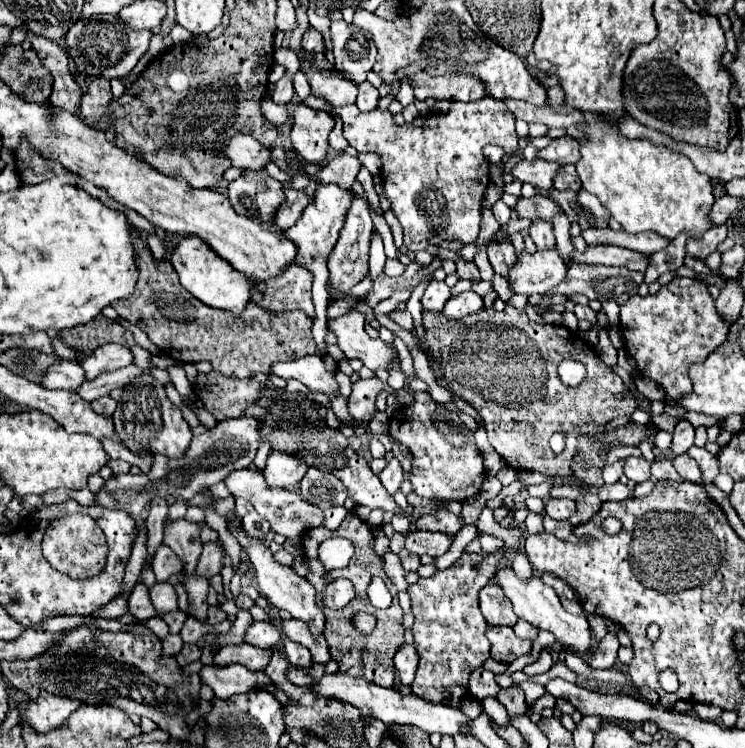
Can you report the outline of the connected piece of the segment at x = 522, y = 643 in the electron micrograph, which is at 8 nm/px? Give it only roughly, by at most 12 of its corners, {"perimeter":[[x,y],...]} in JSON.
{"perimeter":[[489,626],[491,658],[511,664],[531,654],[531,642],[509,626]]}

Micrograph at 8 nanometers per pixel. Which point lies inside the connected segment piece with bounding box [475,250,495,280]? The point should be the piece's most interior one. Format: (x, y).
(481, 260)

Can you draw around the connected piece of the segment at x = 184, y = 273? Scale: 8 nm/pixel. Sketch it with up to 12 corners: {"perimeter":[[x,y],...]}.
{"perimeter":[[181,238],[171,258],[197,300],[235,316],[251,284],[199,238]]}

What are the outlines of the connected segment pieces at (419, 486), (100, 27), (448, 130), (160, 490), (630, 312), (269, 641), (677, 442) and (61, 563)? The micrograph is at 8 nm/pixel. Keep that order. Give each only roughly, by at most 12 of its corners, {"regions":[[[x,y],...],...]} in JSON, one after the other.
{"regions":[[[427,392],[393,414],[415,494],[479,494],[483,456],[457,412]],[[117,14],[79,18],[65,36],[75,66],[127,78],[151,30]],[[489,96],[395,124],[333,110],[357,152],[381,156],[383,194],[411,252],[477,240],[489,162],[519,146]],[[259,418],[223,420],[193,436],[187,458],[155,456],[139,476],[113,474],[101,508],[137,518],[155,496],[191,500],[249,468]],[[673,278],[621,306],[639,374],[674,406],[727,338],[709,290]],[[253,622],[247,642],[265,650],[283,632],[273,622]],[[689,420],[675,426],[671,450],[685,454],[693,446],[695,426]],[[91,516],[49,522],[43,556],[71,578],[103,570],[103,532]]]}

